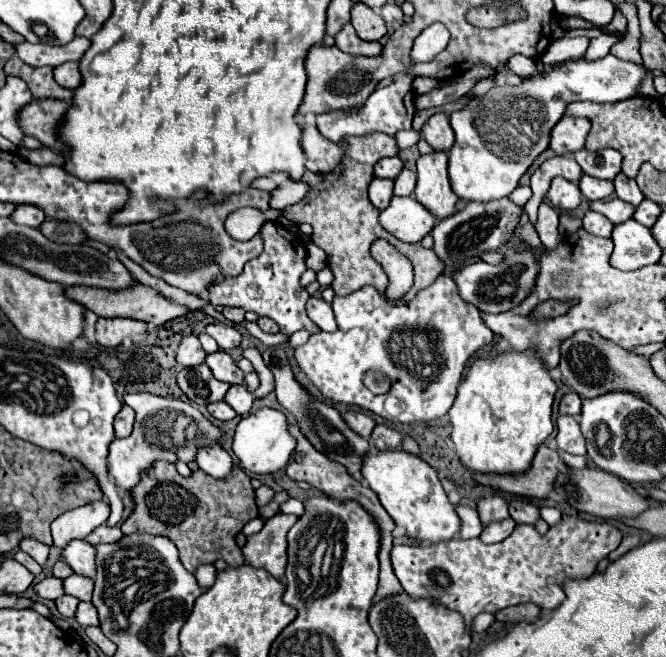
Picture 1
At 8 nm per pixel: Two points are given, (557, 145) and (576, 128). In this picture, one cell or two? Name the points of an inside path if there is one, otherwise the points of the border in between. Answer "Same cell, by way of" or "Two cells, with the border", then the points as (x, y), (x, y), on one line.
Same cell, by way of (563, 137)

